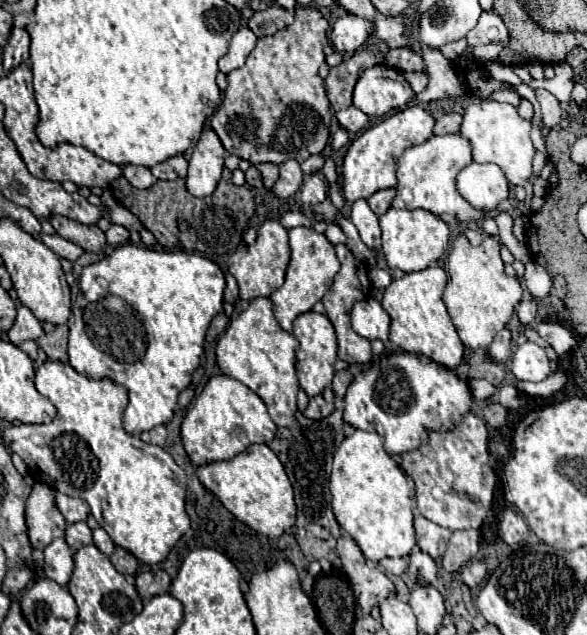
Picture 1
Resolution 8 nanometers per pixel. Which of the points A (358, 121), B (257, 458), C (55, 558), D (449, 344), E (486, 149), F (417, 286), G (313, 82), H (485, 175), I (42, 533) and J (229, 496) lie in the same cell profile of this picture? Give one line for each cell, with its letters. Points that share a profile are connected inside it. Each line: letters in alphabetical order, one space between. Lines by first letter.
A
B J
C
D F
E
G
H
I

